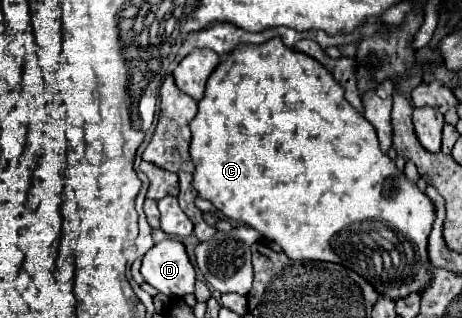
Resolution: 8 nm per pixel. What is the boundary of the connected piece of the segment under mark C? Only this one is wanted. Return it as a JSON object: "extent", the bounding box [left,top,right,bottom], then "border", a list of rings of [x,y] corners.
{"extent":[190,37,436,301],"border":[[[274,37],[268,43],[262,45],[238,45],[230,55],[224,57],[224,61],[214,69],[214,73],[208,79],[208,87],[204,93],[204,99],[198,103],[198,115],[190,123],[192,129],[192,145],[190,155],[194,159],[196,171],[194,171],[194,187],[202,199],[208,199],[220,213],[224,213],[228,219],[246,223],[254,229],[258,229],[266,239],[276,241],[282,251],[294,259],[294,261],[330,261],[344,265],[352,271],[356,271],[362,279],[366,279],[378,295],[398,301],[408,297],[410,293],[422,293],[430,285],[430,259],[428,259],[428,235],[432,231],[432,223],[436,219],[436,205],[426,193],[420,193],[416,183],[408,181],[404,173],[396,167],[396,163],[380,149],[378,137],[374,133],[372,123],[364,119],[362,113],[358,113],[344,97],[344,87],[338,85],[338,81],[332,77],[330,71],[326,71],[318,61],[312,57],[292,51],[284,47],[284,43]]]}

